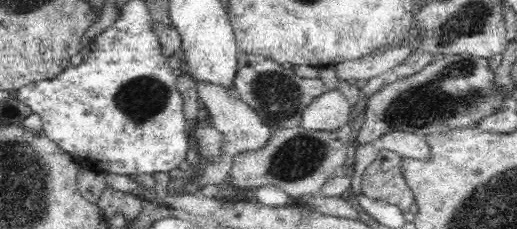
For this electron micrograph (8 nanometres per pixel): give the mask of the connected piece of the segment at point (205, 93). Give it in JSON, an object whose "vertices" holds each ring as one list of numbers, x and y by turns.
{"vertices":[[201,83,197,85,197,94,205,106,205,114,219,132,222,140,222,146,217,155,211,161,203,160,199,166,200,178,195,181,192,189,200,195,200,191,207,184,218,184,228,180,236,154,256,151,268,146,272,138,272,130,262,122,255,110,252,110,230,90,224,90,215,84]]}

